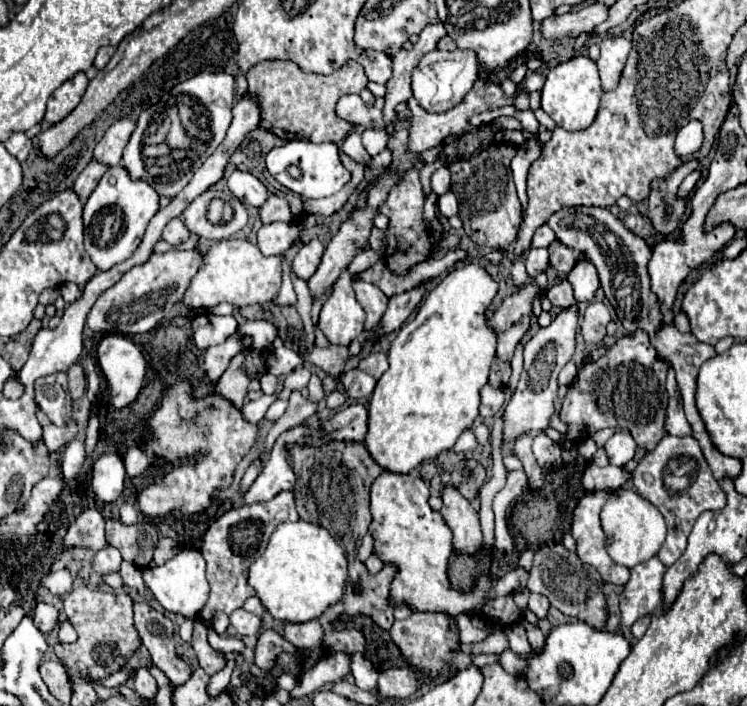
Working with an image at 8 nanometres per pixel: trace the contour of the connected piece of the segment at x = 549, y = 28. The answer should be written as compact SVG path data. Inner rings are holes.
M594 3L590 7L582 7L578 11L570 11L564 15L550 15L542 21L540 33L544 39L562 39L562 37L578 37L582 33L590 33L596 25L606 21L608 7L602 3Z

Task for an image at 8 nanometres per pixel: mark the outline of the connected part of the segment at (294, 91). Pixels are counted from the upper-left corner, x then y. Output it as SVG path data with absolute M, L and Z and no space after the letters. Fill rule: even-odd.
M262 61L246 73L250 97L256 99L260 107L258 127L272 131L284 141L306 139L312 143L340 143L352 131L352 123L340 119L334 111L336 101L346 93L360 93L368 77L364 67L356 61L346 61L332 75L304 73L296 63L290 61Z

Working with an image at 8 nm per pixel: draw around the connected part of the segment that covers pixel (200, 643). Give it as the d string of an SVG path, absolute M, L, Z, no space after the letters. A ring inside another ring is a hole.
M196 619L194 621L194 635L192 635L192 647L194 647L194 651L196 651L196 655L198 655L198 661L200 661L200 667L208 673L208 675L214 675L216 671L220 671L222 667L224 667L224 655L220 655L220 653L216 653L210 645L208 645L208 641L206 641L206 625L200 621L200 619Z

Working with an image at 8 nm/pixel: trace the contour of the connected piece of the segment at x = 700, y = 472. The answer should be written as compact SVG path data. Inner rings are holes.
M692 435L662 437L660 443L638 461L638 467L632 471L632 483L636 487L636 493L650 501L662 513L668 525L668 537L658 553L658 559L666 567L670 567L684 553L686 539L696 519L704 511L720 511L726 505L726 495L720 489L718 481L712 477L700 445Z

